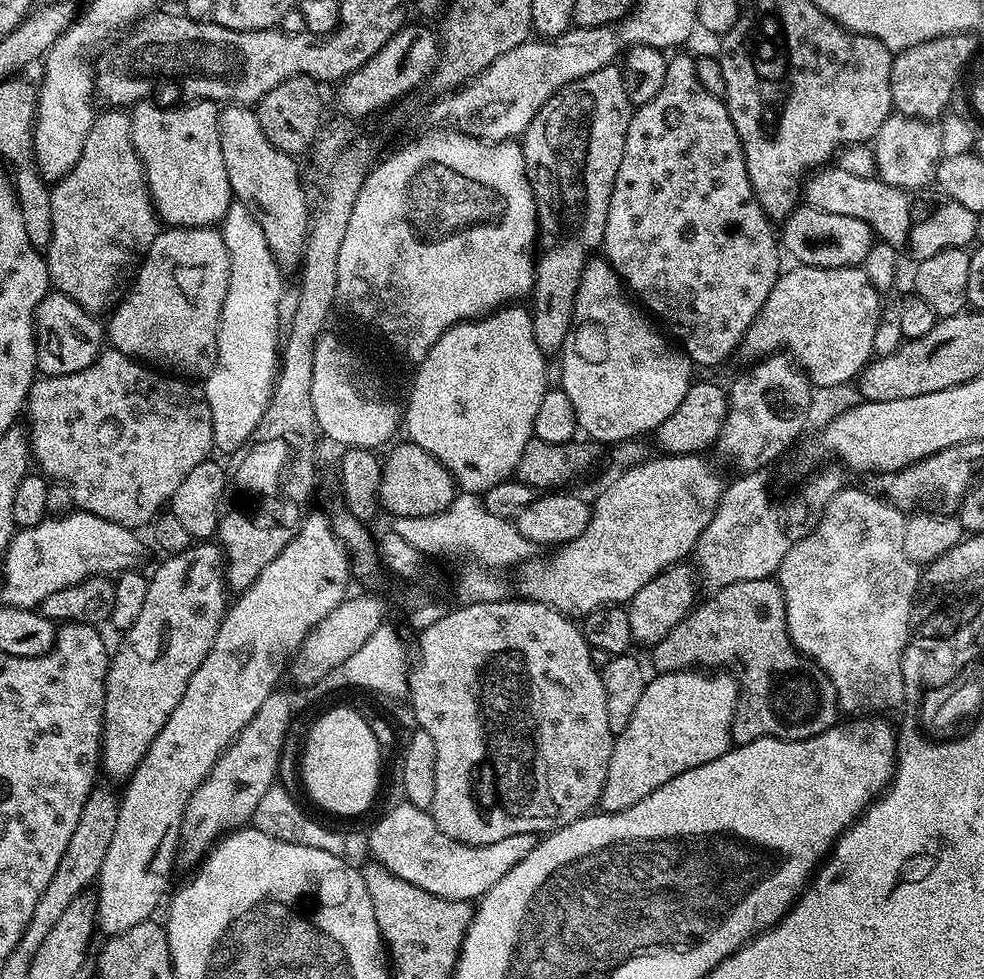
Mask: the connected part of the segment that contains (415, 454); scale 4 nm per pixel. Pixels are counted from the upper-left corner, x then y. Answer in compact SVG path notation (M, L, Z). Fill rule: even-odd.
M403 442L382 465L379 486L379 505L388 510L393 517L434 517L446 511L458 495L456 477L438 462L422 446Z

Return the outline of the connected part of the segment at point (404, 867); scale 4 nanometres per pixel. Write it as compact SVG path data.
M400 802L372 828L368 844L372 847L371 859L399 880L410 882L443 900L479 901L538 843L533 834L518 834L489 844L463 844L442 834L437 817L431 811L415 808Z

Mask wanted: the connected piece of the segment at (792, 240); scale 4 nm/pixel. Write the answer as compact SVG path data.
M807 206L793 208L790 215L784 217L779 229L778 240L783 251L793 256L795 263L809 268L854 268L863 265L866 254L870 254L874 243L874 233L869 224L858 218L846 218L846 214L826 214Z

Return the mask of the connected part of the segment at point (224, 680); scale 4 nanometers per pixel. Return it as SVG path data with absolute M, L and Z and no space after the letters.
M312 510L305 516L304 525L286 550L282 550L282 554L278 554L278 558L274 558L274 562L270 562L262 574L258 574L248 589L231 601L220 623L218 638L214 638L214 646L210 646L210 654L206 654L202 666L198 666L190 682L186 682L186 694L182 694L182 702L174 706L174 714L166 718L166 726L158 730L150 750L146 750L142 762L123 785L125 788L120 796L118 826L114 826L114 838L110 841L110 850L106 850L106 862L102 862L98 887L94 892L96 926L101 933L105 932L105 937L122 934L157 915L156 907L160 899L162 904L169 891L176 849L180 846L182 818L192 792L198 790L200 783L208 777L218 758L232 745L246 722L258 714L258 706L266 702L271 692L277 691L279 684L276 683L286 676L296 653L314 626L318 626L318 622L322 622L322 618L326 618L326 614L330 614L330 610L337 608L349 595L348 570L350 574L350 555L335 536L331 519Z

